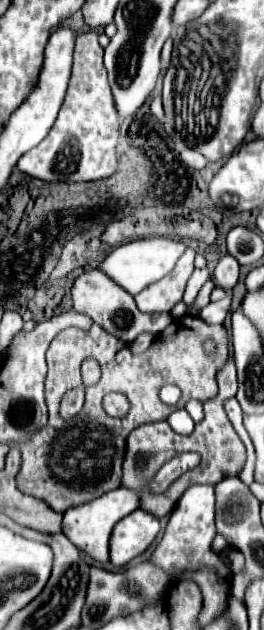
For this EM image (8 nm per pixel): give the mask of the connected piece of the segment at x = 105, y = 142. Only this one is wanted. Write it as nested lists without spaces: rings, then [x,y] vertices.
[[[96,30],[78,34],[74,48],[72,76],[62,108],[58,112],[58,118],[50,134],[36,148],[28,150],[18,160],[16,168],[22,174],[28,174],[44,182],[68,182],[68,166],[70,166],[70,182],[92,182],[108,178],[116,172],[120,118],[118,110],[114,110],[114,96],[110,92],[102,56],[104,50],[98,44]]]

